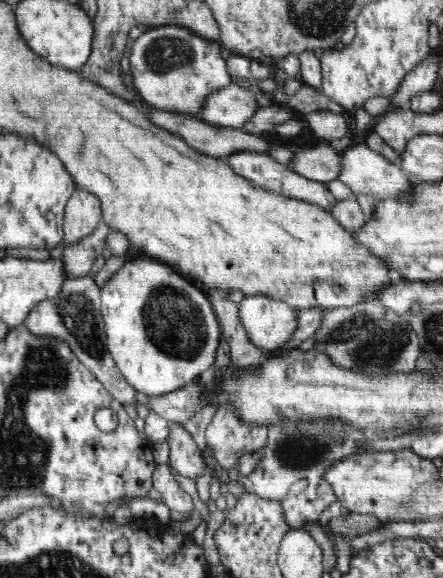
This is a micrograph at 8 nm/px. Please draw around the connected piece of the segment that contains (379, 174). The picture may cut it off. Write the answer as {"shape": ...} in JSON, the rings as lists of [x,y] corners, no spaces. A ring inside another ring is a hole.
{"shape":[[[360,144],[356,147],[348,147],[340,153],[340,167],[339,178],[337,180],[345,183],[351,189],[353,194],[365,194],[367,196],[373,196],[375,199],[384,199],[391,197],[408,197],[410,190],[412,189],[413,182],[408,177],[403,176],[401,170],[396,165],[383,157],[383,155],[369,149],[367,144]]]}

